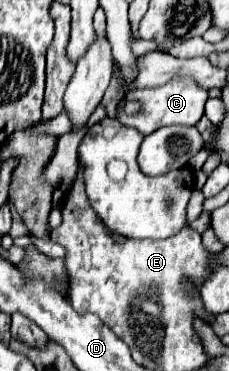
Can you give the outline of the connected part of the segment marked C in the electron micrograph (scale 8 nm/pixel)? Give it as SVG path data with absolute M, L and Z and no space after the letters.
M174 76L170 82L158 88L144 88L140 92L130 92L126 100L136 102L136 110L118 110L118 120L126 126L136 128L140 134L150 134L162 126L186 124L196 126L204 116L204 104L208 100L208 90L200 88L190 76Z

